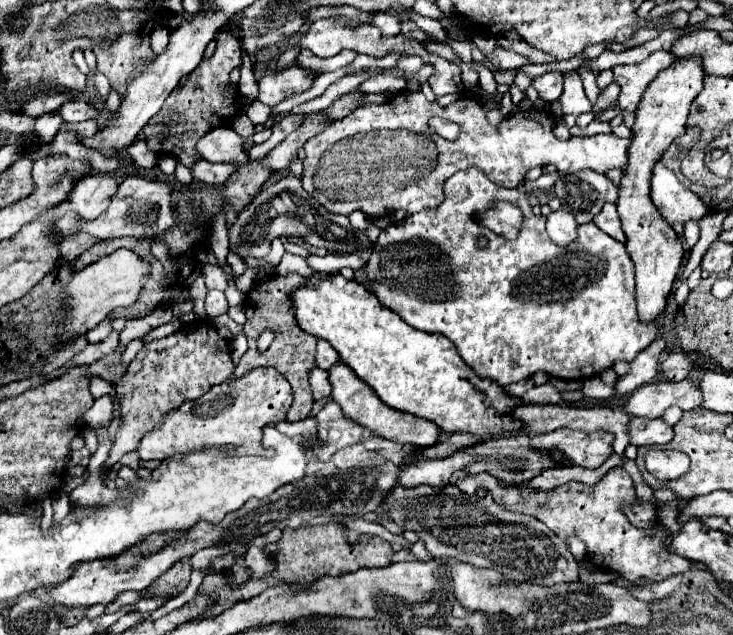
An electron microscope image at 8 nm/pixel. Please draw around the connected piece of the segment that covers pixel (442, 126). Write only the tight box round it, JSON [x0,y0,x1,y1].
[429,117,460,140]

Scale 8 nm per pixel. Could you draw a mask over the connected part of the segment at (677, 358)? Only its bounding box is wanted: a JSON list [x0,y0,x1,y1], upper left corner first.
[661,352,693,382]

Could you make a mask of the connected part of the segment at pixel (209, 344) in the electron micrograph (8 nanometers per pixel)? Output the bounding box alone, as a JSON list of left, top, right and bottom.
[109,326,235,464]

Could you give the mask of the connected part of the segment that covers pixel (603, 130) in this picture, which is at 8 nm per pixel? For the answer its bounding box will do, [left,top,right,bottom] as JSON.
[570,119,611,136]

